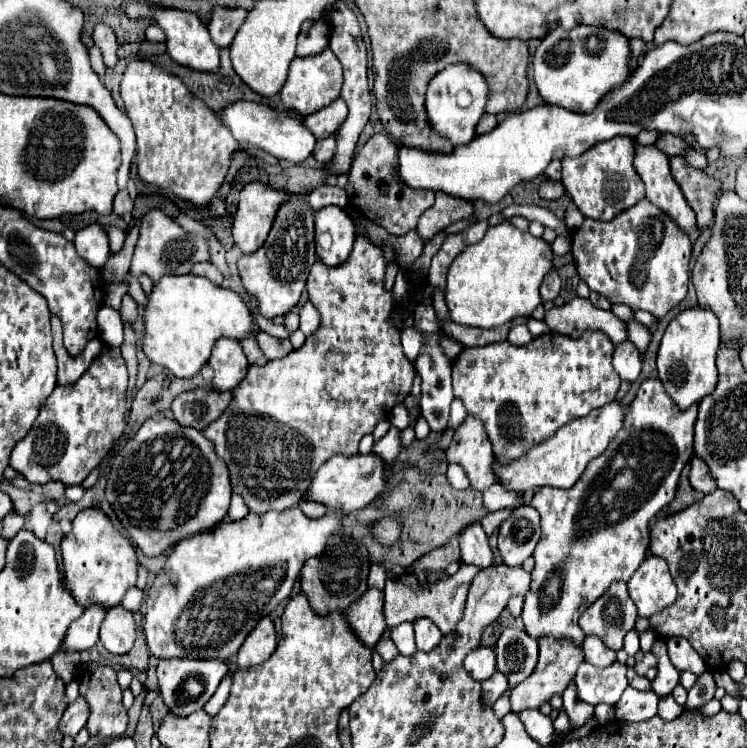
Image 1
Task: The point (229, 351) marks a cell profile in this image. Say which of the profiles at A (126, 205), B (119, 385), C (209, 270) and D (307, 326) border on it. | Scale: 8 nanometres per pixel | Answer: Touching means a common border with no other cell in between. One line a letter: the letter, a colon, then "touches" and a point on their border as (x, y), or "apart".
A: apart
B: apart
C: apart
D: apart

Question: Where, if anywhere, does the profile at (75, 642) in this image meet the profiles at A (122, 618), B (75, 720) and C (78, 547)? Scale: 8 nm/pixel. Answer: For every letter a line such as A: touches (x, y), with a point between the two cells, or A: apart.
A: touches (100, 624)
B: apart
C: touches (97, 604)

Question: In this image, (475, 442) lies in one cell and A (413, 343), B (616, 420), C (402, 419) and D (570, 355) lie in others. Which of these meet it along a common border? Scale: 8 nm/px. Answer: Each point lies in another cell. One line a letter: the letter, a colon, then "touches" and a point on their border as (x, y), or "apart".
A: apart
B: touches (493, 472)
C: apart
D: touches (485, 431)

